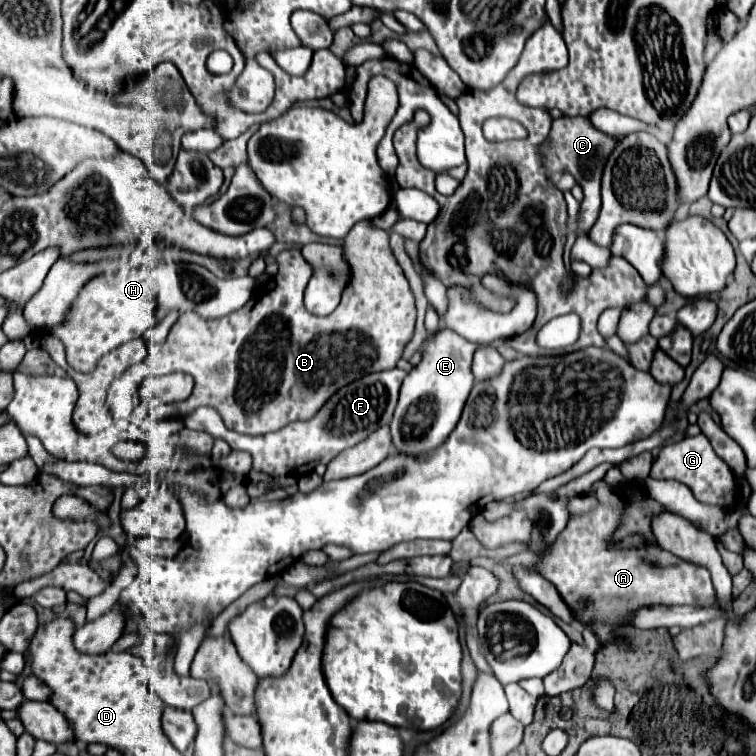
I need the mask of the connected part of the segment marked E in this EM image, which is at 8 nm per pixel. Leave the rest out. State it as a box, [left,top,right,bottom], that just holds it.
[390,329,476,457]

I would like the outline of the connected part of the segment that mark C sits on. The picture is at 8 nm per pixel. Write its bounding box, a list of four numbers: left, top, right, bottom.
[540,117,616,235]

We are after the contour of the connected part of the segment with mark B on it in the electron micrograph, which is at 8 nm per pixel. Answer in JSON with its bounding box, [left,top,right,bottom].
[164,221,416,435]

